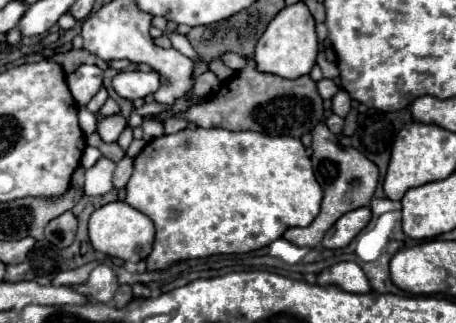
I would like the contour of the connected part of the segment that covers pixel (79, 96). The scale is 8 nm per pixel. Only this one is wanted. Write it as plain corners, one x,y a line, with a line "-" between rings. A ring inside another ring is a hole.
84,64
76,72
66,76
66,84
70,88
74,102
78,106
86,106
102,86
102,70
98,66

